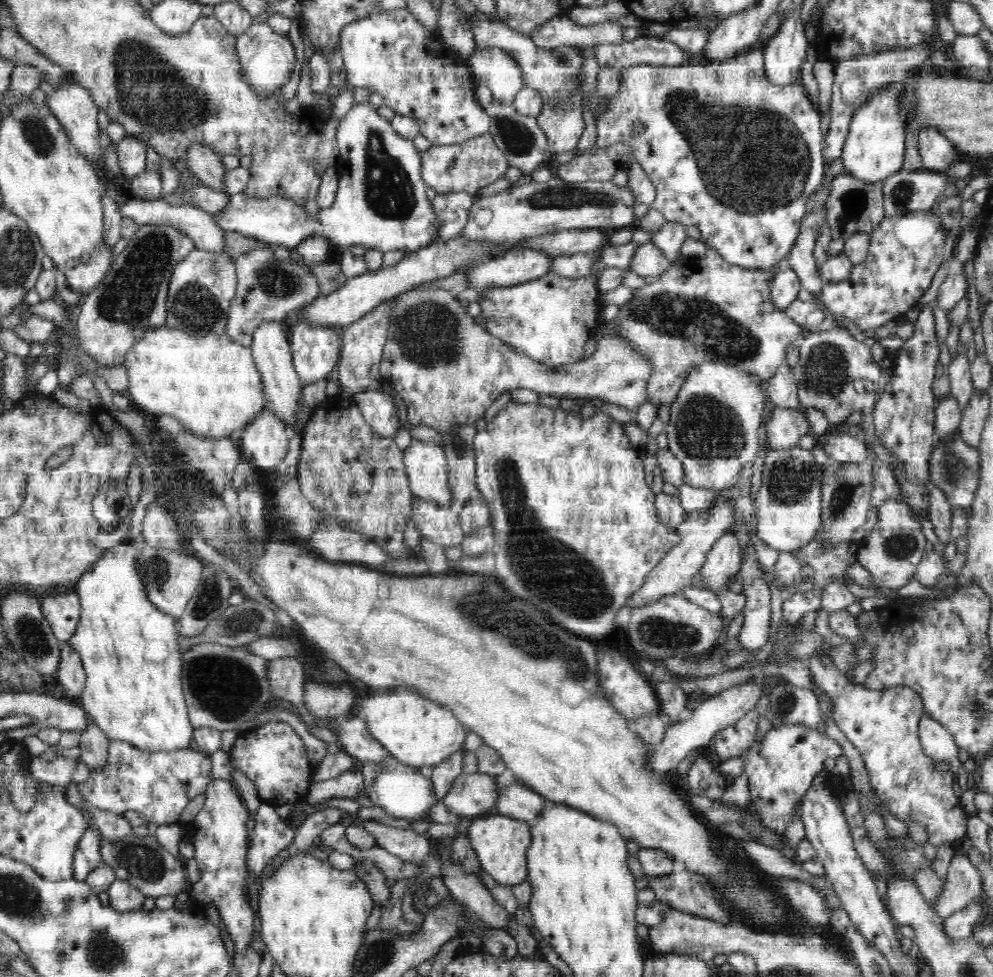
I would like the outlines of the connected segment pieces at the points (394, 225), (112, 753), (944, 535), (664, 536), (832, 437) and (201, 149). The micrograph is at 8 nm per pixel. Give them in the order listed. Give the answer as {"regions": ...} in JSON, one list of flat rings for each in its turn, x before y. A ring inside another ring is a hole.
{"regions":[[[367,102,354,104,339,122,336,140,339,148,336,164,339,188,330,208,320,208,317,215,312,215,290,198,274,196,256,199,239,193,230,195,228,204,211,215,215,224,224,232,239,232,263,243,281,244,292,250,312,235,318,235,343,249,361,244,367,249,380,249,382,252,403,249,409,252,428,245,437,235,437,228,441,226,441,222,437,219,437,213,433,211,433,203,427,198,427,185,422,177,421,152,416,149,414,142,396,133,391,122,379,116,376,107]],[[109,740,108,760,106,766,100,772,90,774,84,784,78,784,84,802,98,809,111,811,116,814,134,811,140,813,147,822,154,822,156,825,179,824,178,816,190,801,198,794,204,794,206,788,212,782,212,761,210,756,198,752,193,748,181,748,177,751,142,751,133,744,122,740]],[[934,485,928,486,929,522,934,535,938,538,939,547,945,548,951,537,951,502,948,497]],[[509,401,498,414,487,422,486,429,474,436,476,451,476,478,478,495,484,497,490,509,491,528,494,530,495,546,491,551,495,555,496,579,498,584,514,596,520,596,532,602,536,608,546,612,554,622,560,622,562,628,576,632,580,636,606,636,617,630,614,625,616,614,645,583,648,574,664,559,664,556,680,543,675,529,658,523,655,507,656,494,644,481,644,467,639,450,630,445,628,437,620,428,621,423,612,420,601,410,593,407,574,416,572,411,563,414,560,409,552,410,538,401,525,403]],[[848,431,839,434,827,433,823,450,834,460,843,463,858,463,868,456,868,447,864,441,858,439,858,435,852,435]],[[194,144,188,148,186,156,189,170,202,181,204,187,228,194,221,155,217,155,203,144]]]}

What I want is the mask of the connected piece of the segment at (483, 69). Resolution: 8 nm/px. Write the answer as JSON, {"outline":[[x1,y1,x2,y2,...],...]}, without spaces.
{"outline":[[476,48,468,59,468,69,474,77,476,88,490,89,494,103,512,101,525,87,519,65,502,48]]}

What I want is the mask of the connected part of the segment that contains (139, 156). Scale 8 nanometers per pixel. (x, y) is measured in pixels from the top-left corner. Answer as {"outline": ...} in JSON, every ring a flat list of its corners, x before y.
{"outline":[[125,136,116,144,120,171,127,181,140,176,146,168,146,143]]}

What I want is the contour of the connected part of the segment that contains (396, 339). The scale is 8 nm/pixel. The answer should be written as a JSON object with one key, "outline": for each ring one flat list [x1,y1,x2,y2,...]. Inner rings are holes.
{"outline":[[430,288,406,291,398,295,398,300,390,302,391,328,380,360,380,374,390,384,391,392,404,401,408,423,433,427,443,435,455,424,473,425,476,420,484,419,486,410,498,396,516,388,528,388,539,395,555,395,559,398,594,397,635,412,642,403,648,401,646,386,652,376,652,363,628,341,618,337,619,325,616,318,607,323,608,334,597,342,591,357,549,367,490,336,486,329,474,323,474,318,466,310,466,303,458,301,450,290]]}

